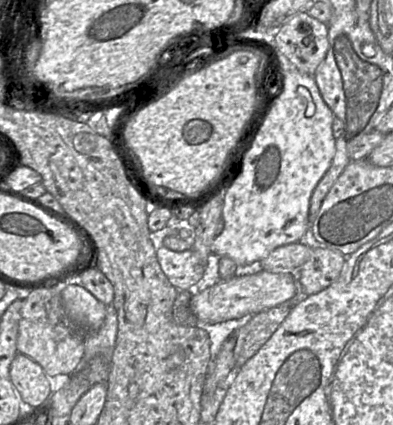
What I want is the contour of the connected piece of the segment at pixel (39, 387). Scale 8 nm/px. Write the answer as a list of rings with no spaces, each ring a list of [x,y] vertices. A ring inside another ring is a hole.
[[[18,353],[10,366],[10,379],[20,399],[39,409],[51,396],[49,376],[30,357]]]

